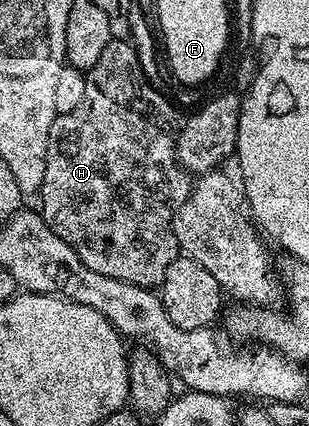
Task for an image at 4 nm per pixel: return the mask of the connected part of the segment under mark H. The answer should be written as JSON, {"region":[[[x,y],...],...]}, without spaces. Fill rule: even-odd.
{"region":[[[110,40],[107,47],[103,47],[103,55],[99,55],[95,67],[91,67],[85,73],[86,89],[83,91],[83,99],[75,111],[59,113],[51,123],[51,131],[47,135],[47,171],[43,171],[43,183],[39,190],[41,206],[39,212],[41,218],[87,263],[91,271],[99,271],[99,275],[111,275],[111,279],[119,279],[123,283],[138,285],[144,289],[153,289],[160,286],[161,280],[167,275],[167,267],[171,267],[173,260],[179,256],[177,248],[177,237],[173,233],[173,217],[183,207],[187,195],[193,190],[194,178],[186,170],[181,168],[177,161],[177,133],[175,125],[173,129],[173,105],[149,82],[145,69],[141,66],[141,57],[133,46],[132,40],[114,41]]]}

